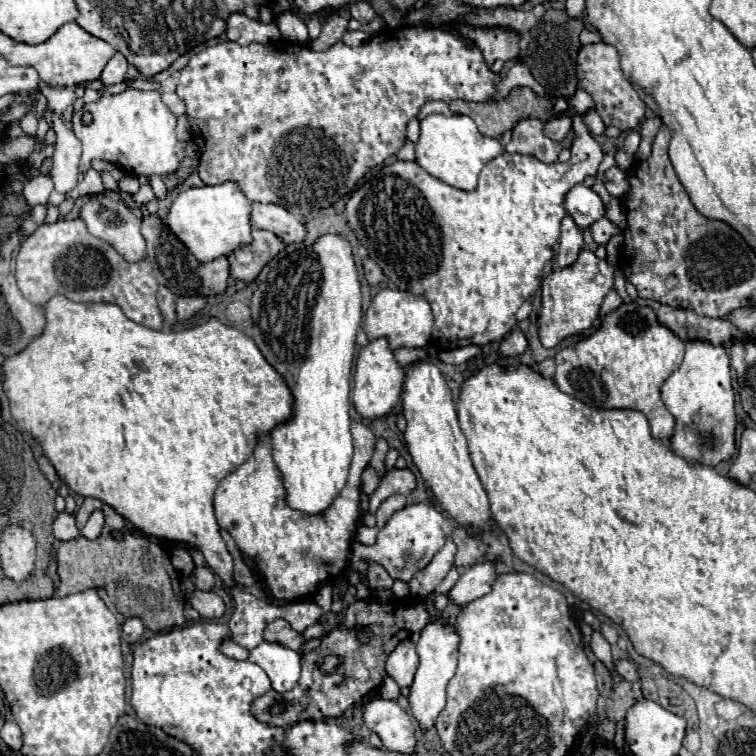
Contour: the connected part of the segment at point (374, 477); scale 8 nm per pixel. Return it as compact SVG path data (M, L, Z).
M368 466L368 468L364 470L364 474L362 474L362 492L364 492L366 496L372 496L374 490L378 488L378 484L380 484L380 476L376 474L374 468Z

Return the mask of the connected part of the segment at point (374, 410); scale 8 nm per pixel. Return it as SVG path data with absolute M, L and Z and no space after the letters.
M378 338L370 342L366 348L360 350L358 362L356 362L356 374L354 374L354 390L352 390L352 402L358 414L364 418L382 418L386 416L400 400L402 392L402 378L404 368L398 366L398 362L392 356L392 350L388 348L386 338Z

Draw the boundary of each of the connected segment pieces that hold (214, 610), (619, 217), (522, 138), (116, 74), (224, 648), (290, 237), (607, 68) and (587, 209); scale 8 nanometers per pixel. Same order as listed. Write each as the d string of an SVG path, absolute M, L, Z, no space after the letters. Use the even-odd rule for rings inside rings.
M196 590L196 592L188 598L188 602L190 602L192 608L198 610L200 616L206 618L206 620L216 620L216 618L220 618L220 616L224 614L224 602L222 602L222 598L220 598L218 594L214 594L214 592Z
M610 198L608 202L608 208L606 208L606 218L622 228L626 228L626 214L624 214L624 206L620 200L616 198Z
M520 120L512 128L512 140L504 146L504 150L510 154L516 152L524 156L534 156L544 164L554 164L560 154L560 144L544 134L544 126L546 122L542 120Z
M116 52L116 54L112 56L112 60L106 64L106 68L102 70L102 74L100 74L100 82L102 82L104 86L122 82L124 76L126 76L126 68L128 68L126 58L124 58L120 52Z
M230 636L222 640L222 646L220 646L220 652L228 658L234 658L234 660L246 660L248 658L248 650L238 646Z
M254 202L252 212L250 212L250 224L252 224L252 228L262 228L262 230L274 232L284 244L302 242L306 236L304 224L278 204Z
M604 42L582 46L576 60L576 78L578 78L578 88L590 94L592 100L596 102L596 112L600 114L606 126L616 126L620 130L640 128L640 124L644 122L646 104L634 90L634 86L624 78L622 68L620 68L620 54L616 48Z
M576 184L564 198L566 212L574 218L578 228L588 228L596 220L604 218L604 202L602 198L588 186Z

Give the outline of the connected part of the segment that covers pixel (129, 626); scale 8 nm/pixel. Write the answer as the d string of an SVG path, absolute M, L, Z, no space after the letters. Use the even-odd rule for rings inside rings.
M128 618L124 624L122 624L122 638L130 644L138 642L140 636L144 634L144 624L140 618Z

